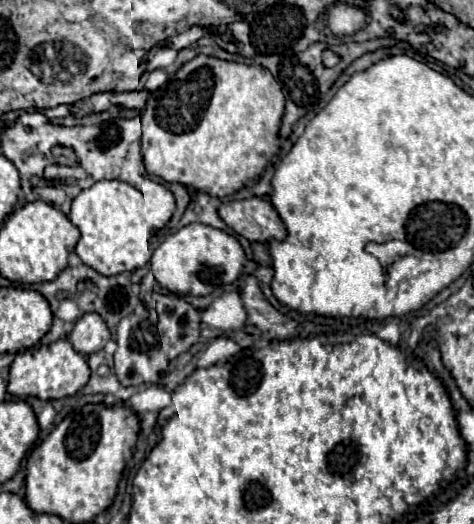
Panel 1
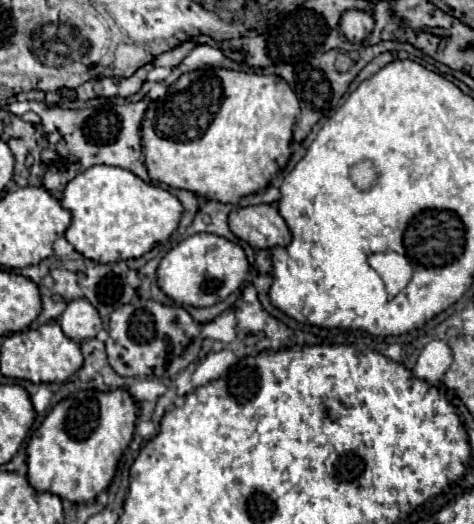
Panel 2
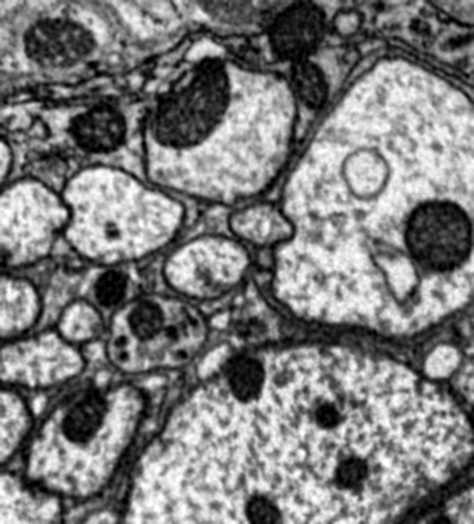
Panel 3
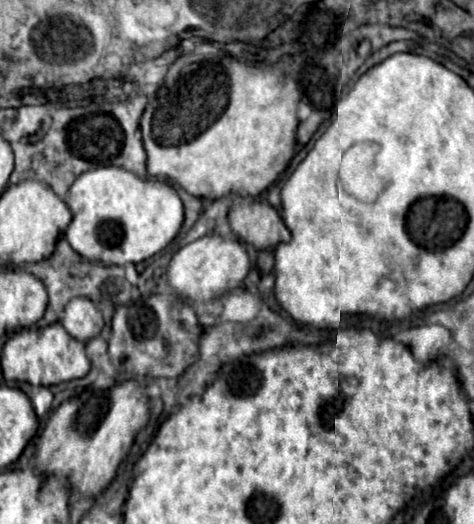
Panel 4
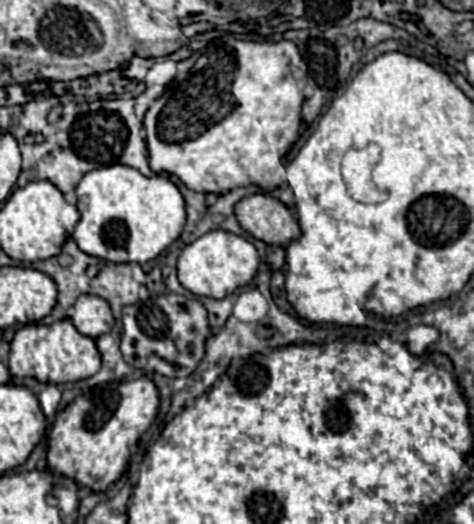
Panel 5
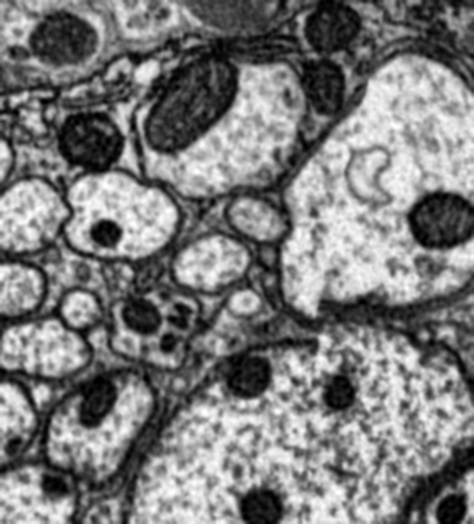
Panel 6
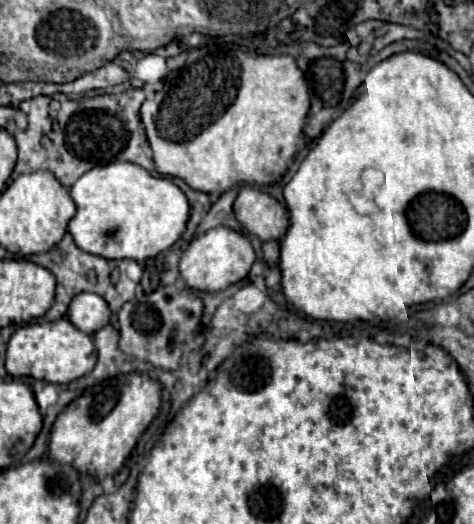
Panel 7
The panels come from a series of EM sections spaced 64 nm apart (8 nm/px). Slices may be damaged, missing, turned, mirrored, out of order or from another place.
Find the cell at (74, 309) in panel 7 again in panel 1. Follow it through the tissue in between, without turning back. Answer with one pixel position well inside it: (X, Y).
(90, 335)

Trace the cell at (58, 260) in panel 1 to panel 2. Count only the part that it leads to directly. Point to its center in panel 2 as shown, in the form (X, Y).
(22, 231)

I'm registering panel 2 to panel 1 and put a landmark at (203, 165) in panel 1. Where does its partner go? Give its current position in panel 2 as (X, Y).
(210, 175)

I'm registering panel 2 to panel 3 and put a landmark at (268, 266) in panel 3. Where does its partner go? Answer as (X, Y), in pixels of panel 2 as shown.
(268, 268)

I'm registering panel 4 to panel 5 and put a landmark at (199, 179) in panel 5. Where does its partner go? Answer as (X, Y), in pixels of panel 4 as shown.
(196, 182)

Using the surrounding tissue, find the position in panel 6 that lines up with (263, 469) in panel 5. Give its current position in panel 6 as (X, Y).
(260, 472)

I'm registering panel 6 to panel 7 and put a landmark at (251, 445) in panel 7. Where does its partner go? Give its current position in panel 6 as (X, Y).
(247, 449)

